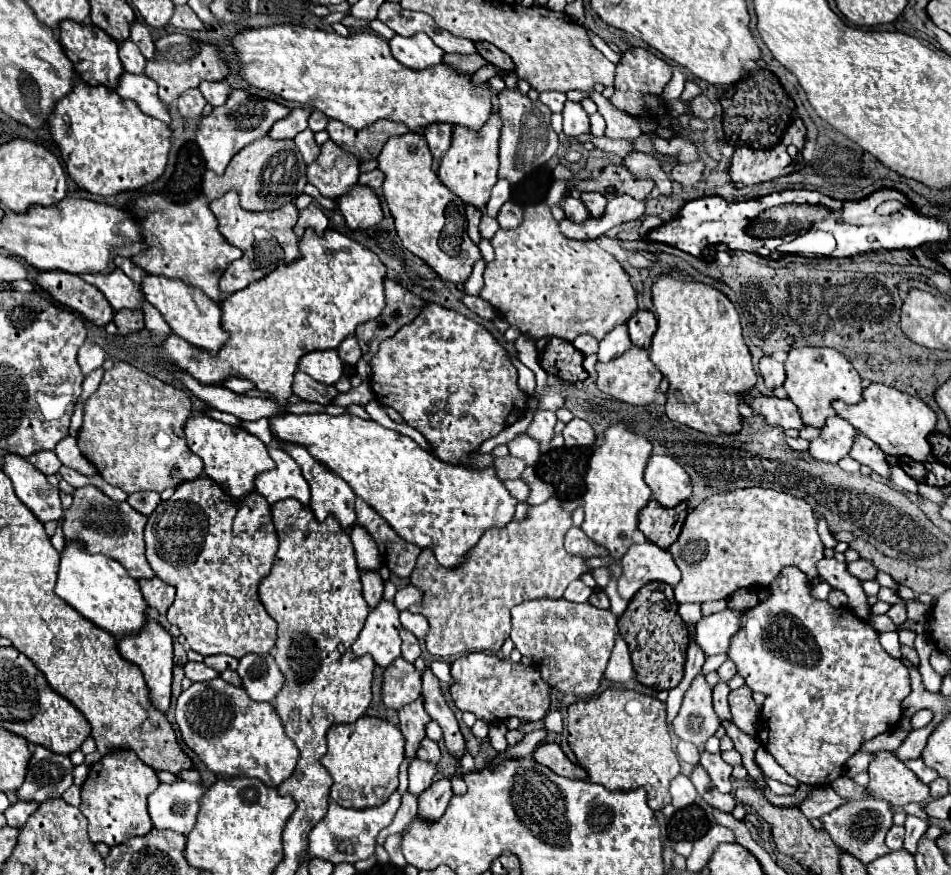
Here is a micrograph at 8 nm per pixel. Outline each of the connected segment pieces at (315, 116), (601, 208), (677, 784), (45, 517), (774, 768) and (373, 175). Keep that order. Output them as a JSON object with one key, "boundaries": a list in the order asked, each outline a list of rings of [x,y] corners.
{"boundaries":[[[[312,111],[312,115],[310,115],[310,129],[314,133],[318,133],[318,131],[326,129],[326,125],[328,125],[328,117],[322,111]]],[[[582,193],[580,199],[584,201],[584,205],[588,207],[592,217],[602,217],[606,211],[606,203],[608,199],[602,193]]],[[[678,775],[678,777],[672,779],[670,795],[672,795],[672,805],[676,809],[682,809],[682,807],[688,807],[688,805],[694,803],[696,789],[694,789],[692,781],[686,775]]],[[[14,453],[6,455],[2,469],[8,473],[16,497],[36,515],[40,523],[58,521],[64,515],[58,497],[60,491],[52,487],[46,481],[46,475],[34,469],[24,457]]],[[[760,745],[758,751],[756,751],[756,763],[760,765],[760,769],[764,771],[766,777],[774,777],[774,779],[778,779],[780,783],[786,783],[786,785],[792,785],[792,787],[798,787],[798,785],[800,785],[792,775],[788,775],[788,773],[774,761],[774,757],[772,757],[762,745]]],[[[380,169],[360,175],[360,185],[370,185],[374,191],[378,191],[382,187],[382,183],[384,183],[384,173],[380,173]]]]}

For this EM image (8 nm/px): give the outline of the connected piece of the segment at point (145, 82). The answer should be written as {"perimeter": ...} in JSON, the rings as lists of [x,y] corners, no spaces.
{"perimeter":[[[124,73],[118,83],[118,95],[122,99],[132,99],[138,103],[138,107],[148,113],[150,117],[156,117],[164,123],[170,125],[172,117],[168,111],[168,105],[164,105],[158,97],[158,85],[154,79],[146,75],[134,75],[134,73]]]}

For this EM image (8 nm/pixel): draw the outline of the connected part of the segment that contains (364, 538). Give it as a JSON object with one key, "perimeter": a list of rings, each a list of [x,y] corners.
{"perimeter":[[[354,525],[352,531],[350,531],[350,537],[352,537],[352,545],[354,545],[354,551],[356,551],[356,561],[358,561],[358,569],[374,569],[376,573],[380,571],[382,567],[382,561],[378,557],[378,547],[374,545],[374,541],[368,537],[368,533]]]}

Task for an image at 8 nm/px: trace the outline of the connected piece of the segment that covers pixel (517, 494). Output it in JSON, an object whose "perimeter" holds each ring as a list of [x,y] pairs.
{"perimeter":[[[520,479],[503,480],[505,487],[519,502],[526,502],[529,496],[529,487]]]}

